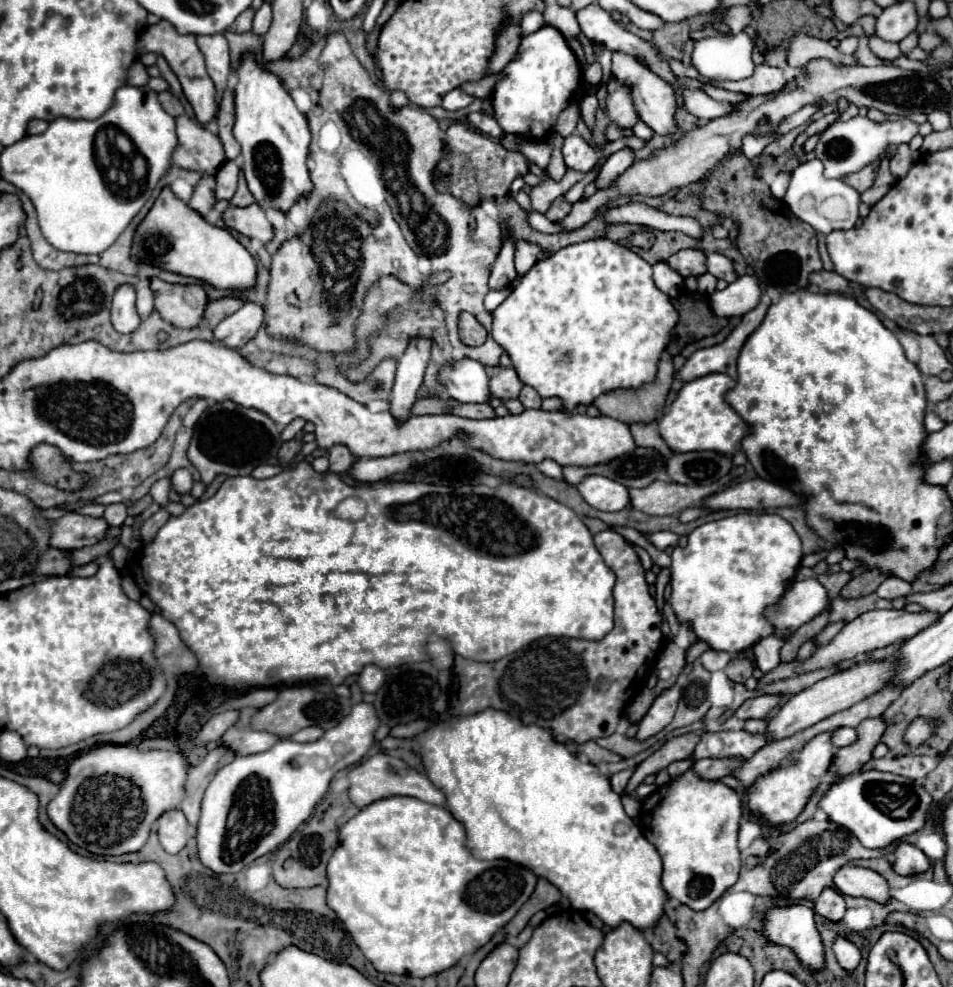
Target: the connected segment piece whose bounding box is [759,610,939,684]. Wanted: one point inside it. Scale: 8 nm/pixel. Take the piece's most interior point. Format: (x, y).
(872, 630)

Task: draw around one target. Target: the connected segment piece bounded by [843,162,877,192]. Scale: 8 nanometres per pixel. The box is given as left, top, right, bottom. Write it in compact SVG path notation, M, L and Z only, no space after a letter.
M873 162L873 164L869 164L867 168L863 168L863 170L855 172L855 174L851 174L851 176L845 176L843 182L849 184L851 188L855 188L857 192L865 192L867 188L873 186L875 176L877 176L877 164Z

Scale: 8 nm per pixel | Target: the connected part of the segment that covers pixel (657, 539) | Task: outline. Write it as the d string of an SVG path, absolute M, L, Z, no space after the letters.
M659 531L646 534L647 539L658 549L664 551L666 548L676 546L680 536L668 531Z

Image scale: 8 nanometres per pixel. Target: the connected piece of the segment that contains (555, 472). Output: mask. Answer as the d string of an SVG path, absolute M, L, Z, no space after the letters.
M543 460L541 464L537 464L537 468L545 474L545 476L549 476L549 478L555 478L555 480L563 480L563 468L557 464L557 462L553 462L553 460Z

